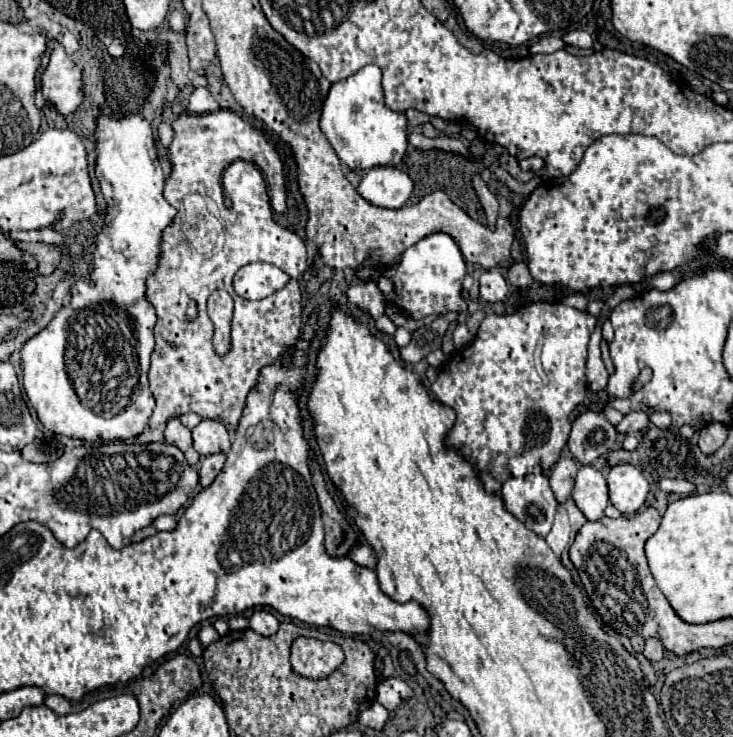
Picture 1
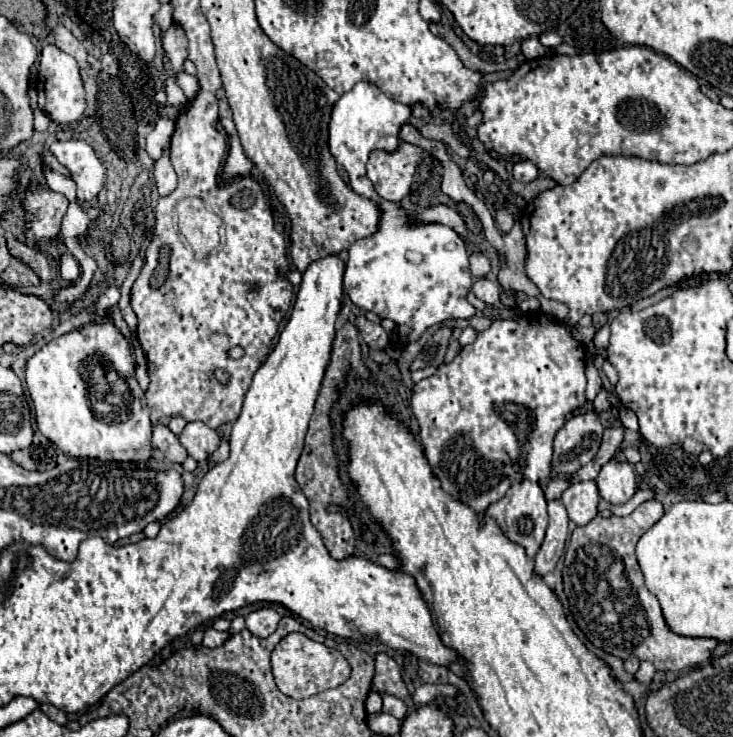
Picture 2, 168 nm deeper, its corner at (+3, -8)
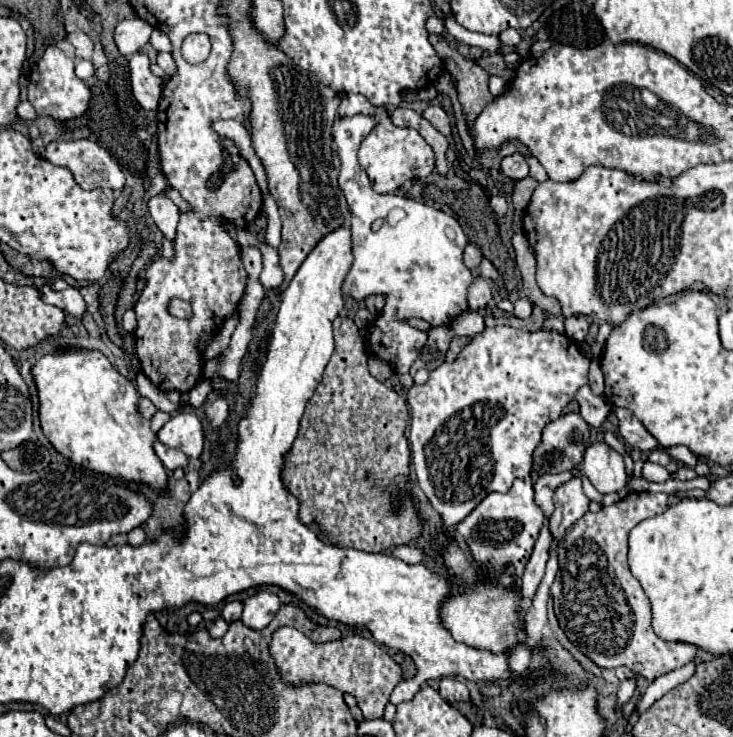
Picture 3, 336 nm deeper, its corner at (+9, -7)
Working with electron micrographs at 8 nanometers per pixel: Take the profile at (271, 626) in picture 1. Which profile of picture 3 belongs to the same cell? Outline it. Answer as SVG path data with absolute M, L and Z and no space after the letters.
M260 591L244 601L244 611L240 621L250 629L264 629L280 609L280 599L270 591Z

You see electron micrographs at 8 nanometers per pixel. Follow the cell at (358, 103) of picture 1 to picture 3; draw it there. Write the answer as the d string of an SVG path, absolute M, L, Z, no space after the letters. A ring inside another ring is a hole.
M352 115L352 117L336 117L334 127L332 127L332 139L334 139L334 147L336 153L342 161L342 169L340 169L340 189L346 195L346 201L350 205L352 211L352 219L350 219L350 231L352 231L352 255L354 255L354 263L342 283L342 293L350 295L354 301L364 301L370 295L384 295L388 297L384 311L380 313L380 317L376 319L372 331L370 331L370 349L374 349L372 353L376 357L380 357L382 361L386 361L390 367L394 367L396 373L408 373L410 365L416 361L418 351L424 347L426 343L426 333L412 329L410 325L406 325L404 319L410 317L418 317L428 321L432 327L438 325L448 325L454 317L462 315L464 311L468 311L468 301L466 301L466 291L468 285L472 283L472 273L464 267L462 263L462 251L466 247L466 235L460 227L460 223L456 219L452 219L450 215L446 215L444 211L438 211L434 207L428 207L426 203L406 196L396 194L378 195L374 193L366 171L358 165L356 159L356 151L362 143L364 137L368 137L368 133L378 125L374 115ZM390 209L404 209L406 215L400 223L396 223L396 227L388 225L388 213ZM376 219L384 219L382 227L378 231L372 231L370 225Z

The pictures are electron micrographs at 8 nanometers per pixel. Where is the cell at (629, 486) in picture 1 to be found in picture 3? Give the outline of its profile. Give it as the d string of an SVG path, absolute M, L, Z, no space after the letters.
M594 443L586 449L582 473L602 493L616 493L626 485L626 469L622 457L606 443Z

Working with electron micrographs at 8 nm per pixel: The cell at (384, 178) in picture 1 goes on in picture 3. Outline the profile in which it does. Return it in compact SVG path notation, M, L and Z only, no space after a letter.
M360 95L342 97L338 115L356 115L356 113L376 113L376 117L380 117L380 125L376 125L376 129L362 141L358 149L358 163L366 169L376 193L382 195L394 193L406 179L414 179L418 171L422 171L420 165L428 165L428 173L424 173L424 177L434 171L434 153L430 145L420 137L420 133L416 133L416 129L400 129L392 125L386 109L370 105L366 97Z

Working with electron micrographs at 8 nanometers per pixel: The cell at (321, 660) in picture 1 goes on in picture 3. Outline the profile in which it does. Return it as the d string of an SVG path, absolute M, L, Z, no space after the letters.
M280 627L272 635L270 655L286 685L304 685L308 683L308 675L312 675L314 683L326 683L354 695L364 717L370 721L384 715L390 693L402 681L402 669L398 663L378 643L358 635L328 643L314 643L294 627Z

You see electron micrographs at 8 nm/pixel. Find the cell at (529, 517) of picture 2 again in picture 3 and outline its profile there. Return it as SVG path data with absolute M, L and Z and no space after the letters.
M531 477L515 479L508 493L490 493L482 503L456 525L456 535L464 537L466 547L472 551L476 561L490 563L490 573L496 577L502 573L504 565L512 565L516 569L516 581L520 581L524 565L532 553L534 541L538 537L540 525L544 523L542 509L534 503L534 488Z

